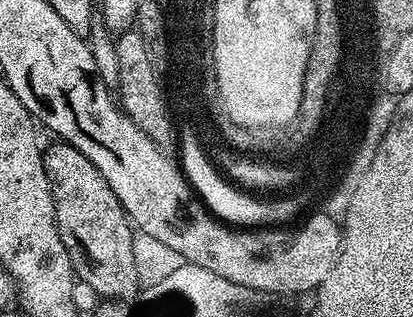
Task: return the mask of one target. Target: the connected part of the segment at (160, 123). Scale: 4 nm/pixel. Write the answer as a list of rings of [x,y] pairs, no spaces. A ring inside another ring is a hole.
[[[125,30],[115,37],[115,41],[119,67],[119,107],[158,147],[171,149],[171,144],[174,144],[174,117],[170,111],[169,97],[147,53],[142,34],[137,30]]]

